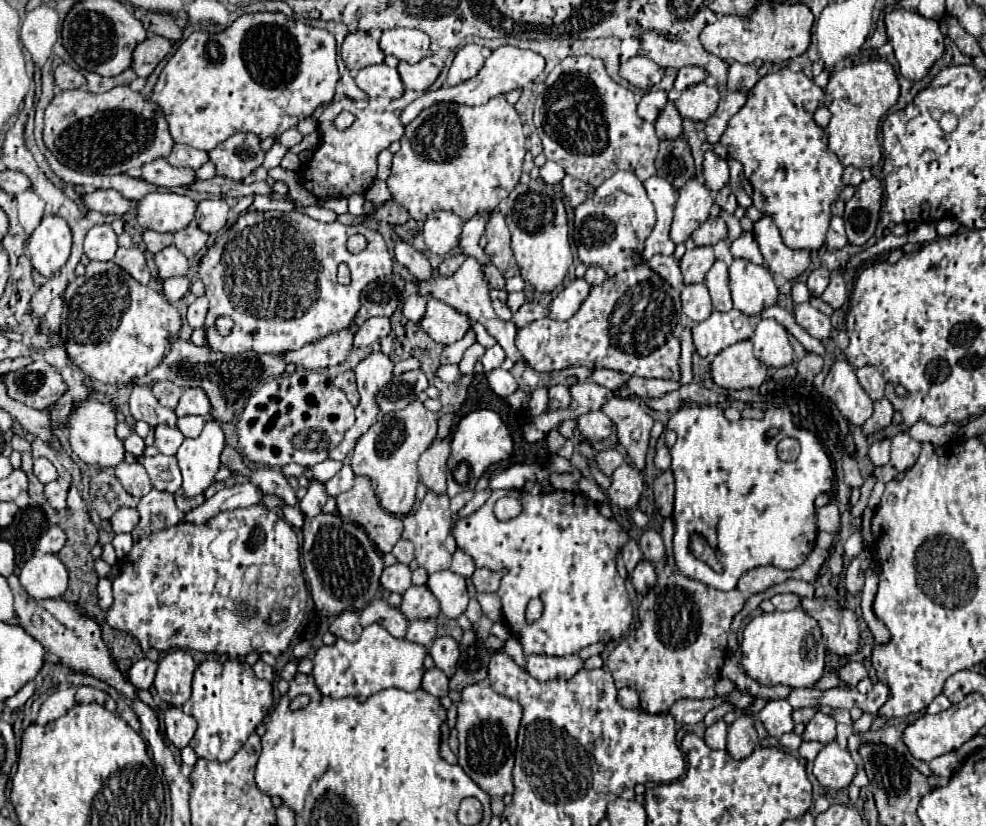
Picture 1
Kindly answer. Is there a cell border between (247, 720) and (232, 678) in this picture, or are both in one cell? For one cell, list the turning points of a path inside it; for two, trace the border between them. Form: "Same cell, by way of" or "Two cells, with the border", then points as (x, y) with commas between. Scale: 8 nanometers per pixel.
Same cell, by way of (243, 715), (232, 705)

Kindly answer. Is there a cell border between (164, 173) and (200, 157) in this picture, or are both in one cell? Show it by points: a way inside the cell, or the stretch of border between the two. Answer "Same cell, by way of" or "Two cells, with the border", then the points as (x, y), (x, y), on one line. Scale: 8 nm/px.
Two cells, with the border (167, 159), (167, 161), (173, 167), (191, 168), (196, 170)

